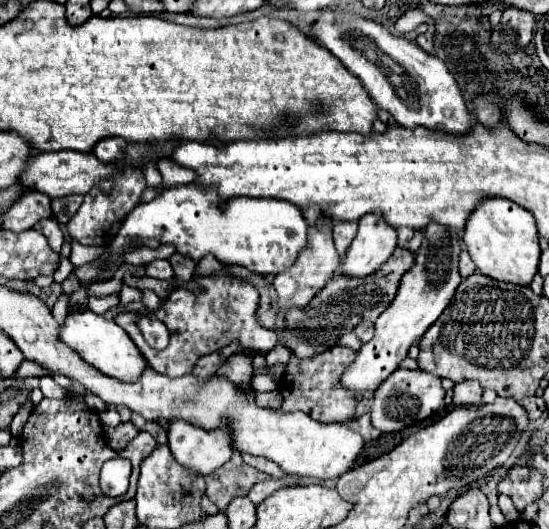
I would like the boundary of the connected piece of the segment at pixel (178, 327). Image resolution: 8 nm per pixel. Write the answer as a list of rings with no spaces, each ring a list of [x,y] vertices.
[[[218,271],[208,277],[200,277],[194,273],[194,279],[200,283],[204,293],[194,295],[186,289],[176,289],[172,295],[164,301],[158,313],[150,313],[152,317],[160,319],[168,331],[170,331],[170,345],[162,351],[154,351],[144,343],[142,333],[136,327],[136,315],[130,311],[118,313],[114,321],[130,335],[130,339],[136,343],[148,365],[166,377],[182,377],[186,373],[192,373],[196,361],[204,355],[210,355],[214,351],[220,351],[232,339],[238,339],[246,351],[258,351],[258,353],[268,353],[278,337],[274,329],[264,329],[256,321],[256,309],[258,309],[258,291],[246,283],[230,277],[226,271]]]

